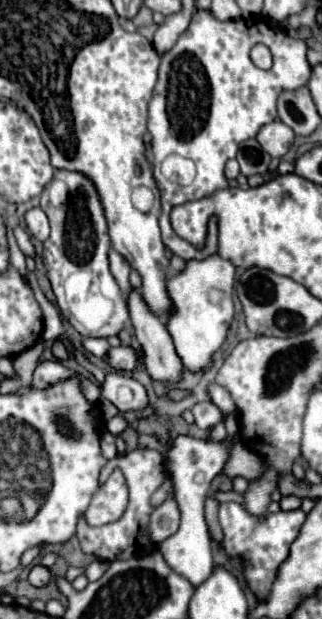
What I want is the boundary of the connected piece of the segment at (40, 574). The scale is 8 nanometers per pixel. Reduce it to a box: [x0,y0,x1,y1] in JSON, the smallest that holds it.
[29,564,51,586]

